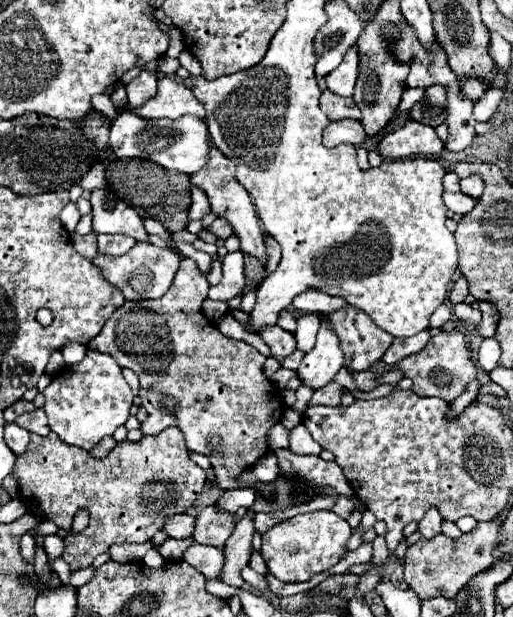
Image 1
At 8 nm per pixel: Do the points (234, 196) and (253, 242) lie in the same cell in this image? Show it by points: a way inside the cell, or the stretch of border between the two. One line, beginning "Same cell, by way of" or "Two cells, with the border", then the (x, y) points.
Same cell, by way of (242, 222), (248, 239)

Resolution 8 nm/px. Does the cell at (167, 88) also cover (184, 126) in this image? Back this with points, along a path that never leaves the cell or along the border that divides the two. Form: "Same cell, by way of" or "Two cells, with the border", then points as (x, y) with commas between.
Two cells, with the border (119, 114), (127, 110), (146, 120), (164, 118), (177, 120), (179, 117), (188, 114), (198, 115), (201, 119), (205, 118)

